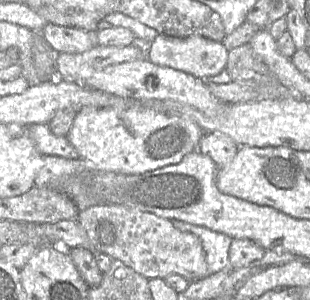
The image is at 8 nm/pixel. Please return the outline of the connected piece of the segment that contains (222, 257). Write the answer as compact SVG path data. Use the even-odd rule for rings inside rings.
M172 220L172 223L178 230L193 233L200 239L205 253L208 275L229 267L229 248L233 241L230 236L179 220Z

